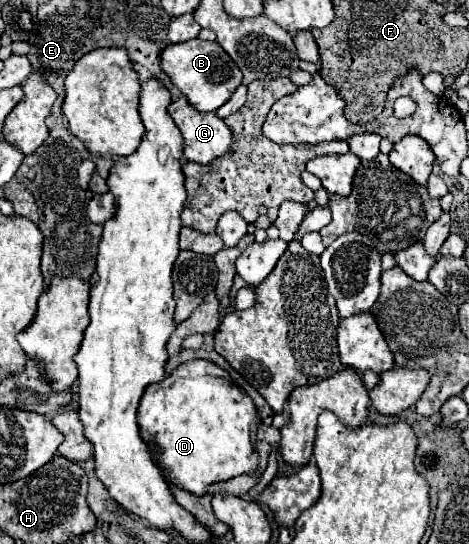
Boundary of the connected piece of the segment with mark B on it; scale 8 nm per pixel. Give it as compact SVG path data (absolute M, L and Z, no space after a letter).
M190 39L184 43L168 45L162 51L160 59L162 59L162 71L170 77L172 85L176 85L178 91L186 95L188 103L198 111L216 111L232 97L236 87L242 83L242 73L236 67L236 63L218 43L212 41Z

